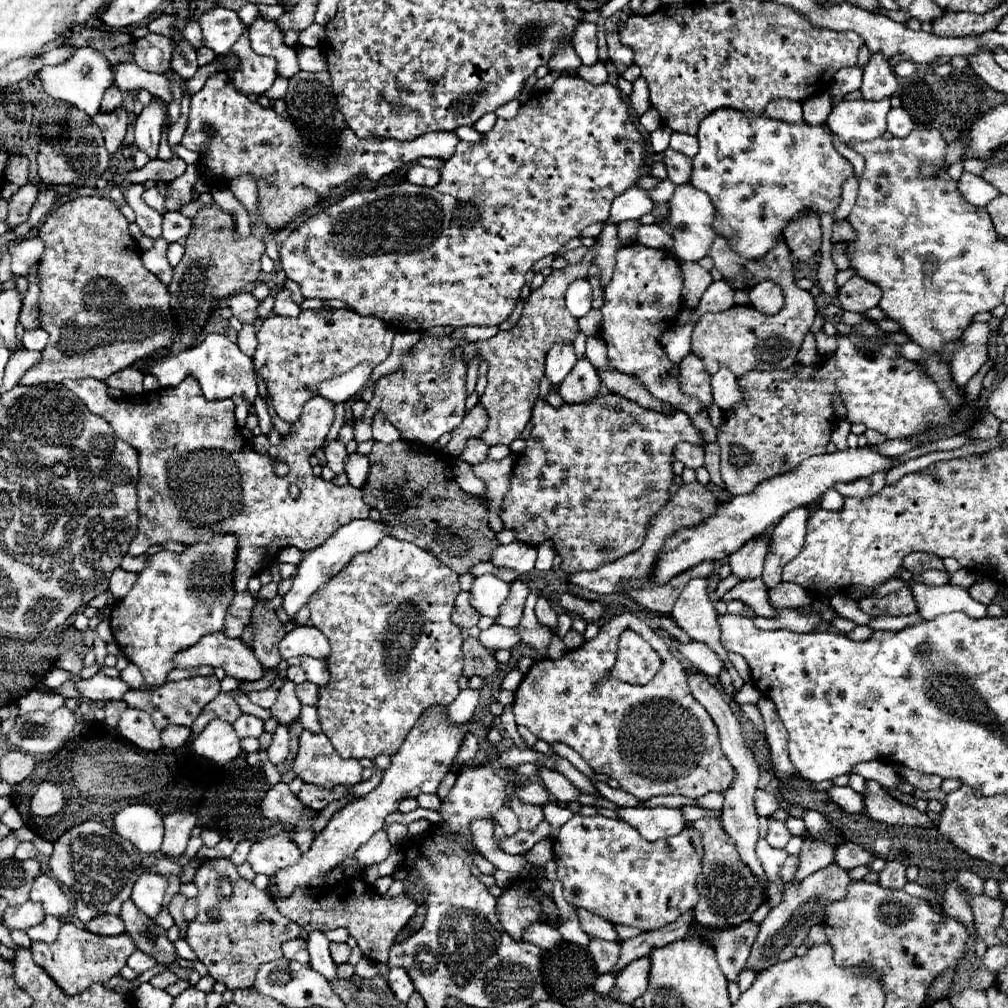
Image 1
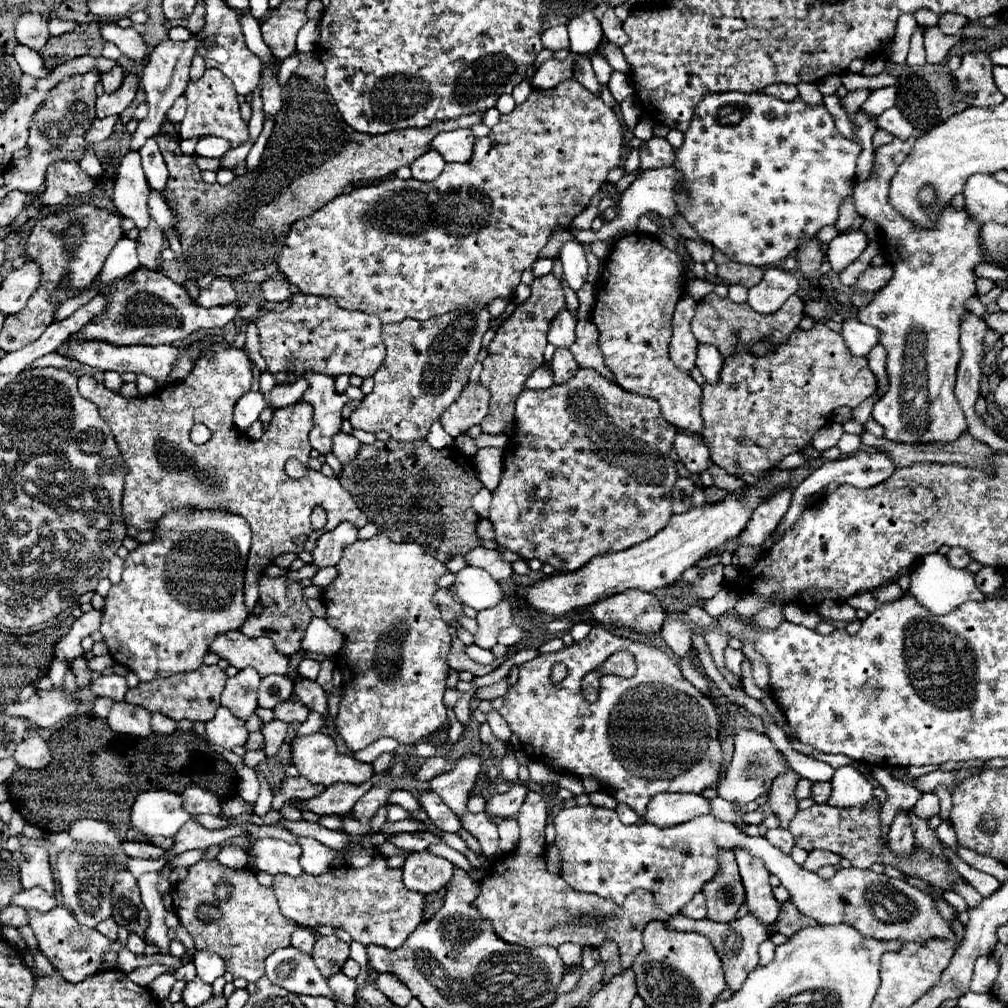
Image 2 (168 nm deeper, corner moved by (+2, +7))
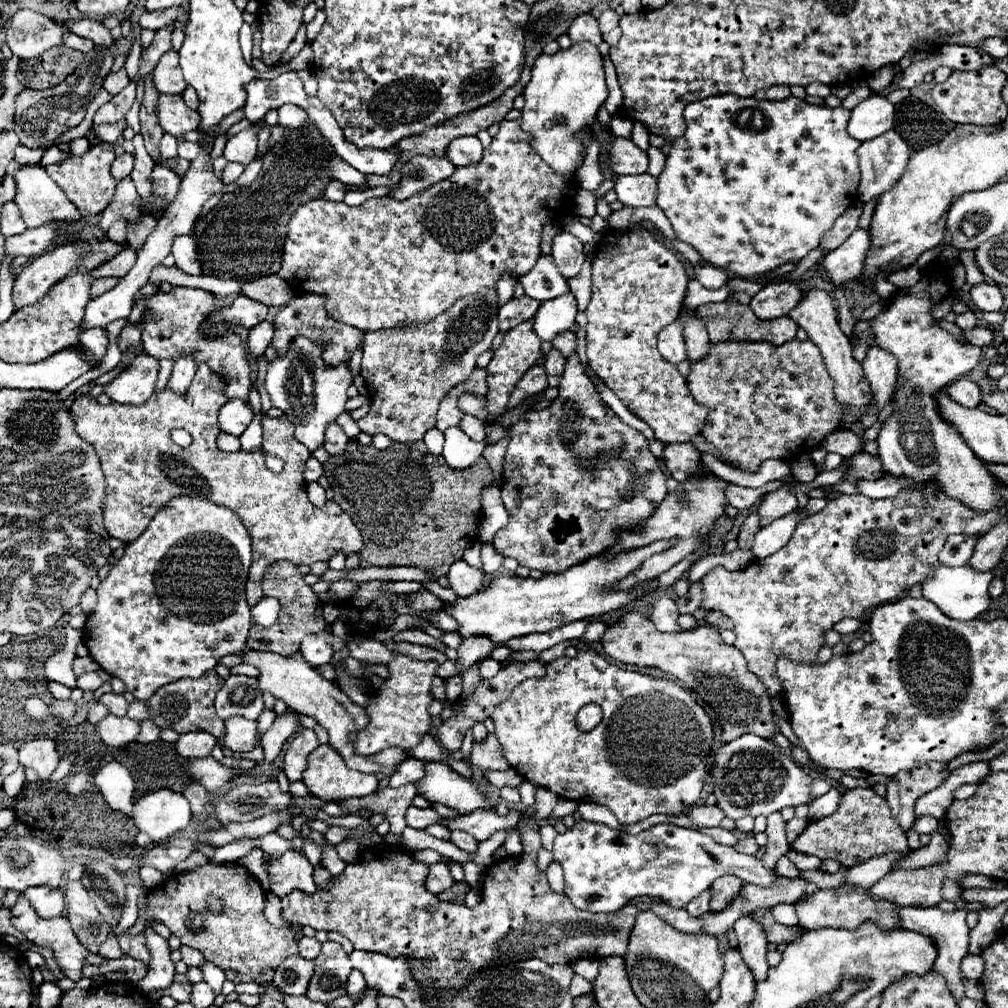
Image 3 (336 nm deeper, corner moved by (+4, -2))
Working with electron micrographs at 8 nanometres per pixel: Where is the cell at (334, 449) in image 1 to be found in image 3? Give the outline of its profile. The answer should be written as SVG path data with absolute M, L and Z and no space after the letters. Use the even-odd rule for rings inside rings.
M296 337L286 355L276 357L268 365L266 391L272 399L272 405L282 409L284 415L296 425L294 437L304 443L312 453L324 445L326 425L336 421L346 411L346 389L352 383L348 365L324 367L320 345L312 343L306 337Z

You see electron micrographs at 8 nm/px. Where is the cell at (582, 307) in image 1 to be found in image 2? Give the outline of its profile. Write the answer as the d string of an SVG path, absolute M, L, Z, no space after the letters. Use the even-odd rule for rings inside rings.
M564 242L562 248L560 248L560 262L564 266L564 276L566 276L566 282L570 284L570 288L574 292L578 292L578 288L586 282L586 270L588 270L588 264L586 264L586 248L580 244L580 242Z

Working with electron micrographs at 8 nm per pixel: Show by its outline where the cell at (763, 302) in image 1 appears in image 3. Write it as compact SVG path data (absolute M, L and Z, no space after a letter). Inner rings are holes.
M770 283L752 297L752 311L760 319L776 319L788 315L788 311L800 301L800 289L794 283Z

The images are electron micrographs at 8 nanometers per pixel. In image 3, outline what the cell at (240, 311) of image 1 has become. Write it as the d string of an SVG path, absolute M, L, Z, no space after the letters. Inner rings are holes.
M174 287L170 293L156 293L146 301L146 309L154 313L154 319L150 319L144 325L142 331L142 343L144 351L156 359L176 359L180 355L194 355L198 363L206 361L212 365L214 371L224 373L228 377L226 395L228 399L242 399L248 401L248 391L252 387L250 379L250 365L246 361L246 353L240 345L240 337L234 333L226 333L218 339L206 339L198 331L198 321L204 321L218 305L218 297L214 293L202 291L202 289L188 289L188 287Z

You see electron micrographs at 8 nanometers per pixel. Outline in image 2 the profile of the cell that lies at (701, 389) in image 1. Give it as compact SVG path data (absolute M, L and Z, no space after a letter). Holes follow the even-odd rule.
M682 296L682 300L676 304L674 320L672 320L672 338L670 338L670 360L690 372L696 366L696 338L690 330L690 322L694 316L696 302L690 296Z

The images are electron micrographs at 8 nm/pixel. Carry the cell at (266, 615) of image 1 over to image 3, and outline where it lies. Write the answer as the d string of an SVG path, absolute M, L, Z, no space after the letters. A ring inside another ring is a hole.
M288 561L272 563L264 573L262 589L264 589L264 595L276 597L280 601L280 615L272 627L252 625L252 629L248 633L248 649L264 649L264 651L272 651L272 653L288 657L298 651L298 647L306 635L312 635L312 633L316 635L326 627L324 617L320 619L320 615L322 615L320 601L318 601L316 593L310 589L310 585L306 585L306 581L296 565L292 565Z

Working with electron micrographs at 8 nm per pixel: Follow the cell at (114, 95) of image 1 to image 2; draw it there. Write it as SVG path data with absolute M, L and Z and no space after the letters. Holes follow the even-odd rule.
M114 66L110 72L106 72L106 74L100 76L100 82L102 82L102 86L104 86L104 90L106 90L108 94L114 92L116 88L120 88L122 80L124 80L124 70L122 70L122 66Z

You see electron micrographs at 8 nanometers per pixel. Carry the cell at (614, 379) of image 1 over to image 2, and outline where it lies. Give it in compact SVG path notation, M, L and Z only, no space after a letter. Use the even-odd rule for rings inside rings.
M578 320L576 342L570 346L570 352L582 368L594 368L604 378L614 382L614 376L610 376L610 370L604 366L602 352L598 350L598 328L592 320Z

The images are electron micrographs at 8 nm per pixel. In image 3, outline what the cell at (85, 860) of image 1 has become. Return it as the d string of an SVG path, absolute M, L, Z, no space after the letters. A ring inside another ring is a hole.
M80 881L66 883L66 901L68 901L68 921L80 943L84 943L90 953L98 953L98 945L108 937L110 927L104 917L96 911L90 901L88 891Z

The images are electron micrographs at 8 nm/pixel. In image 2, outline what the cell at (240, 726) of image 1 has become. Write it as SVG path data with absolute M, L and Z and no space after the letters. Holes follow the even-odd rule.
M254 668L238 670L236 676L228 678L222 690L222 698L220 698L222 706L234 712L234 716L248 720L258 706L258 698L256 698L258 684L260 684L260 676Z

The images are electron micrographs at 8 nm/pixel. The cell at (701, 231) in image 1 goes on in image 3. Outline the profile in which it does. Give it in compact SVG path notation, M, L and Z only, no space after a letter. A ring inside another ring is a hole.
M650 173L620 175L614 191L626 207L652 207L656 203L656 177Z

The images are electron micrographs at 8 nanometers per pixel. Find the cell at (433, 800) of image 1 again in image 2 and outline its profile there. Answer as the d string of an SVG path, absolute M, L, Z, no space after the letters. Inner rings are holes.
M422 792L420 804L422 804L422 808L426 810L428 818L434 822L436 828L440 828L444 832L460 832L462 824L458 820L458 816L440 800L438 794Z

